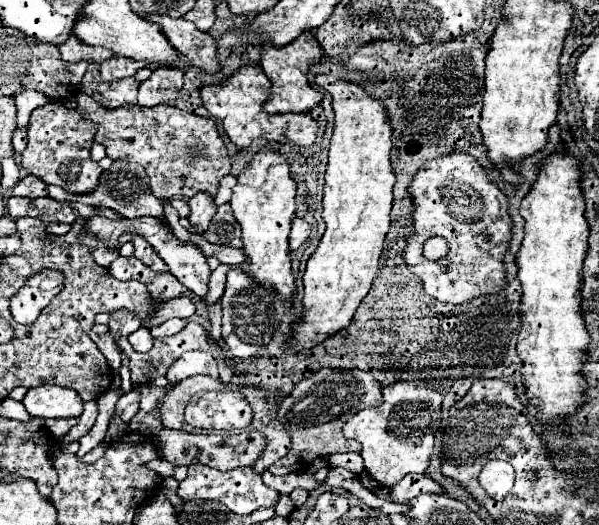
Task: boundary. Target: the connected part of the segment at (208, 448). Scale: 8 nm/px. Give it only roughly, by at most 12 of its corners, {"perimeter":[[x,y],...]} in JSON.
{"perimeter":[[162,428],[160,458],[228,472],[254,466],[264,450],[256,430],[194,434]]}

